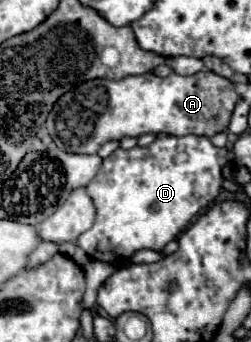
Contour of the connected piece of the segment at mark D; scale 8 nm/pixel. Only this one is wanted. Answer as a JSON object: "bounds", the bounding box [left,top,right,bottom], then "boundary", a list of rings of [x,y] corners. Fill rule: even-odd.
{"bounds":[77,135,233,263],"boundary":[[[165,135],[165,137],[157,137],[149,147],[133,147],[129,151],[117,149],[107,159],[103,159],[99,173],[85,187],[85,191],[93,199],[97,215],[93,227],[77,239],[77,245],[91,259],[107,261],[107,263],[127,261],[133,253],[141,249],[161,251],[171,239],[175,239],[187,227],[187,223],[201,209],[205,209],[211,201],[217,199],[225,181],[223,167],[229,161],[233,161],[233,157],[227,149],[215,147],[207,137],[199,137],[199,135],[185,135],[185,137]]]}

